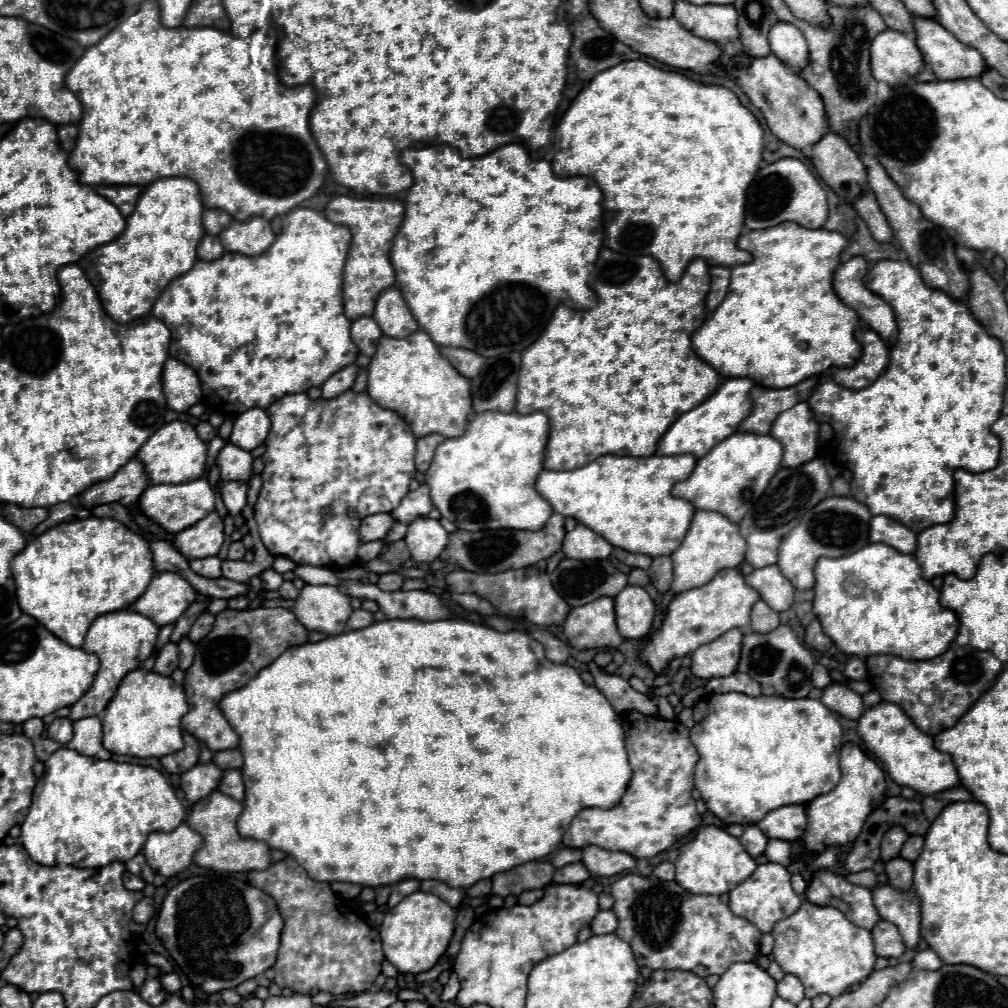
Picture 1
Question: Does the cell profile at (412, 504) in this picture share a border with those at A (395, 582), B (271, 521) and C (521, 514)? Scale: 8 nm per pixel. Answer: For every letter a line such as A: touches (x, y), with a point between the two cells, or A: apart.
A: apart
B: touches (400, 502)
C: touches (429, 493)

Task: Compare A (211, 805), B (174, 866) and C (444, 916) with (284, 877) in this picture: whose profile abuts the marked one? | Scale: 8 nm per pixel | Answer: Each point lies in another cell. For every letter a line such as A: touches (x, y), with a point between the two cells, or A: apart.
A: touches (260, 869)
B: apart
C: touches (381, 943)

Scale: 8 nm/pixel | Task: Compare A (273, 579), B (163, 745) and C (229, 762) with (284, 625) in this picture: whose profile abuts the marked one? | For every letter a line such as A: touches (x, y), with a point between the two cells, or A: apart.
A: apart
B: touches (186, 712)
C: touches (225, 749)

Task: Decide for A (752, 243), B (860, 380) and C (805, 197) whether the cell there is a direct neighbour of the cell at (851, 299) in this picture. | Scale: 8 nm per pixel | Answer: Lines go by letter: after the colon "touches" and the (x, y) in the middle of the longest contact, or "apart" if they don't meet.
A: touches (841, 299)
B: touches (878, 333)
C: apart

